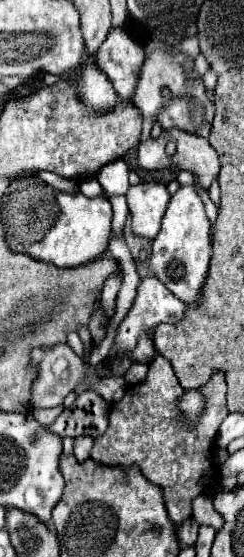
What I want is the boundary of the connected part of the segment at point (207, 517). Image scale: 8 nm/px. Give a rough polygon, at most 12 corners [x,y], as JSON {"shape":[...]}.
{"shape":[[209,495],[193,501],[193,517],[221,531],[225,519],[215,511]]}

